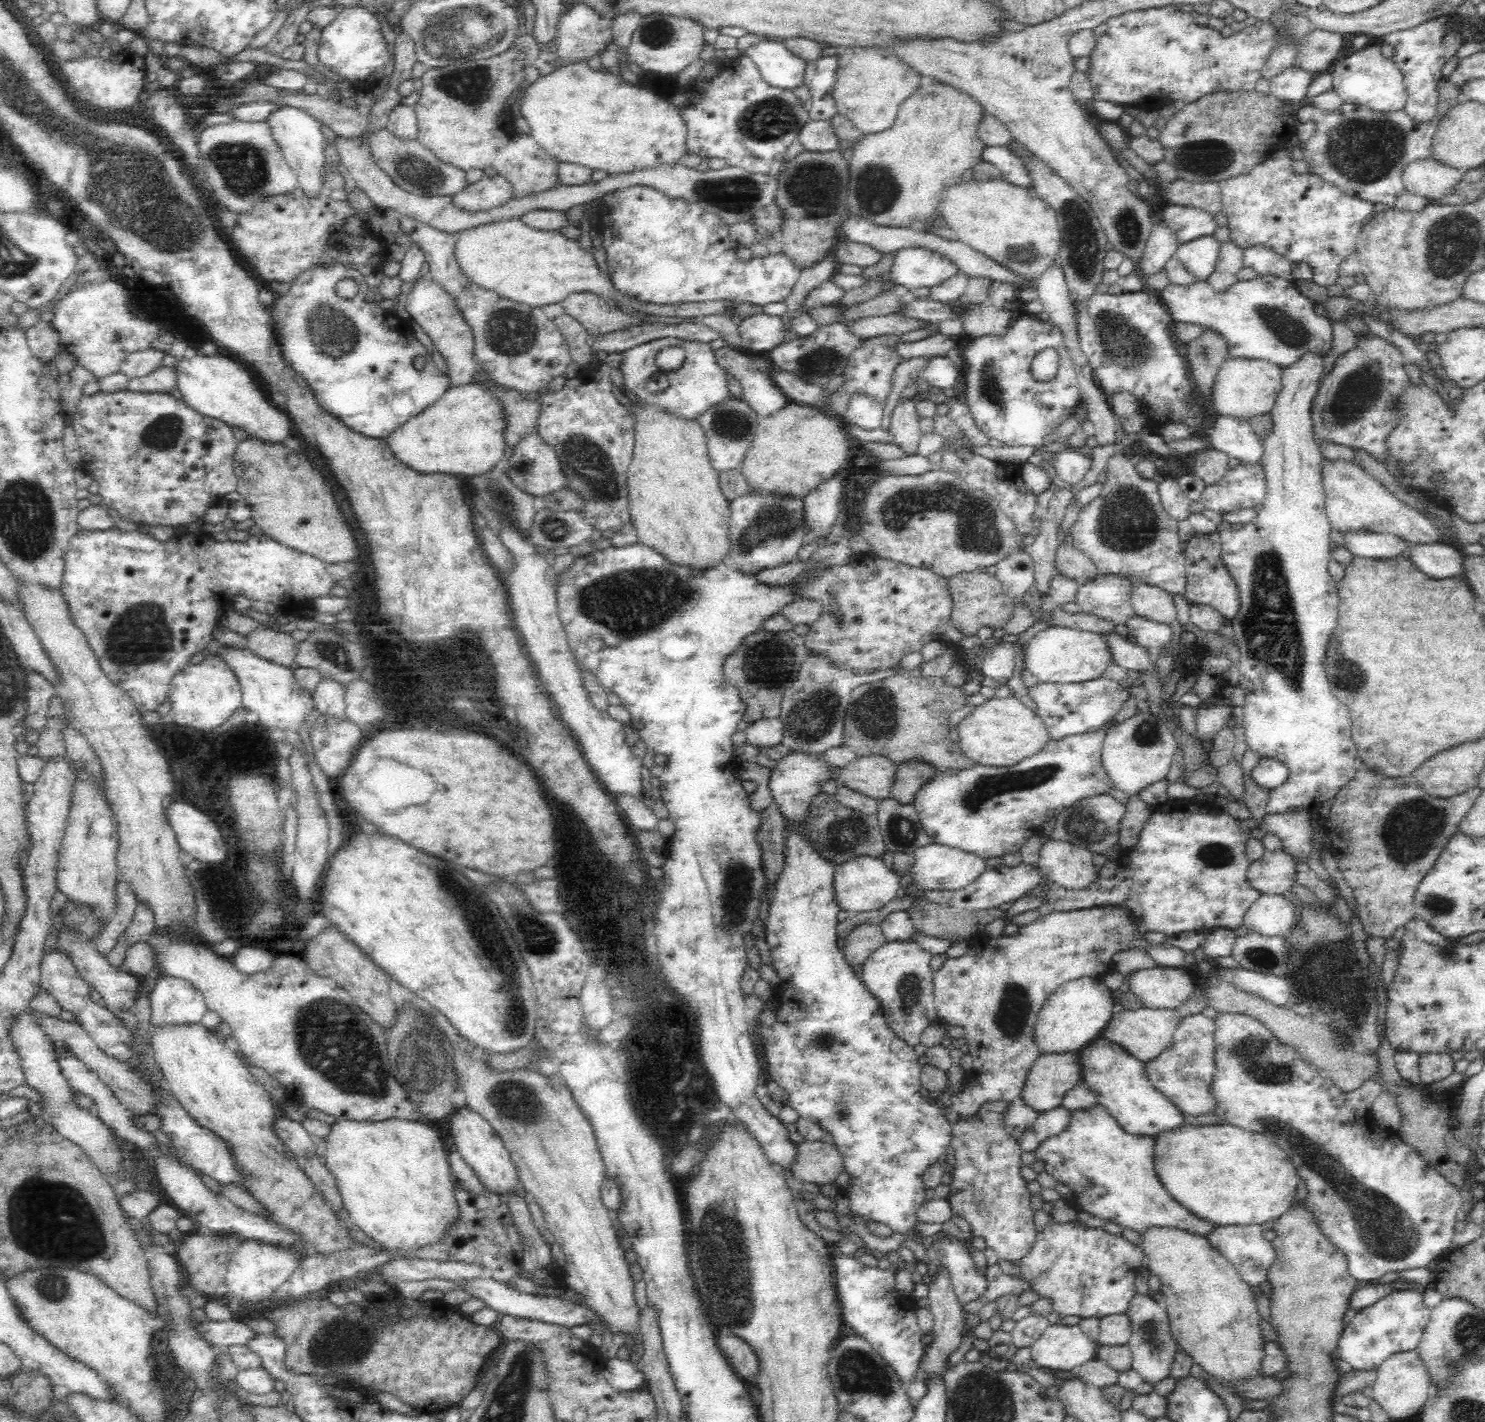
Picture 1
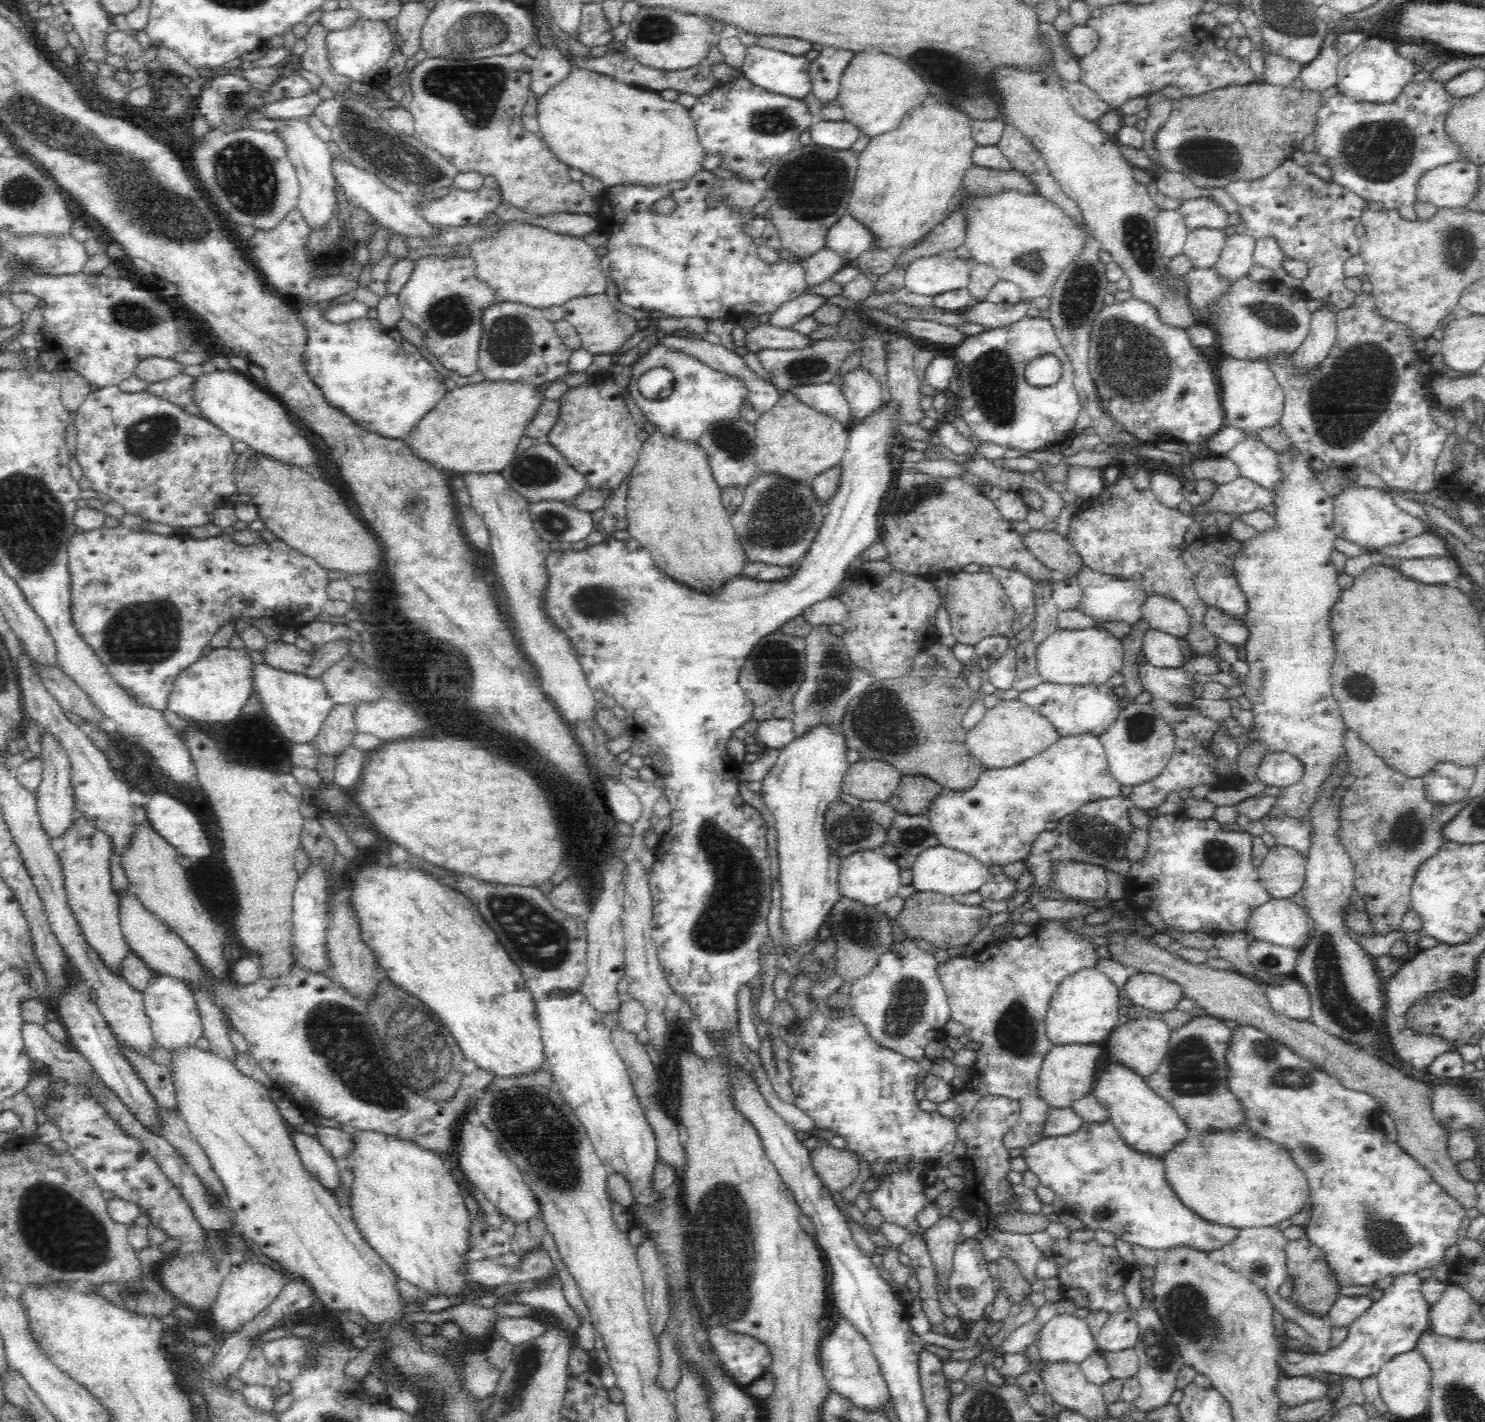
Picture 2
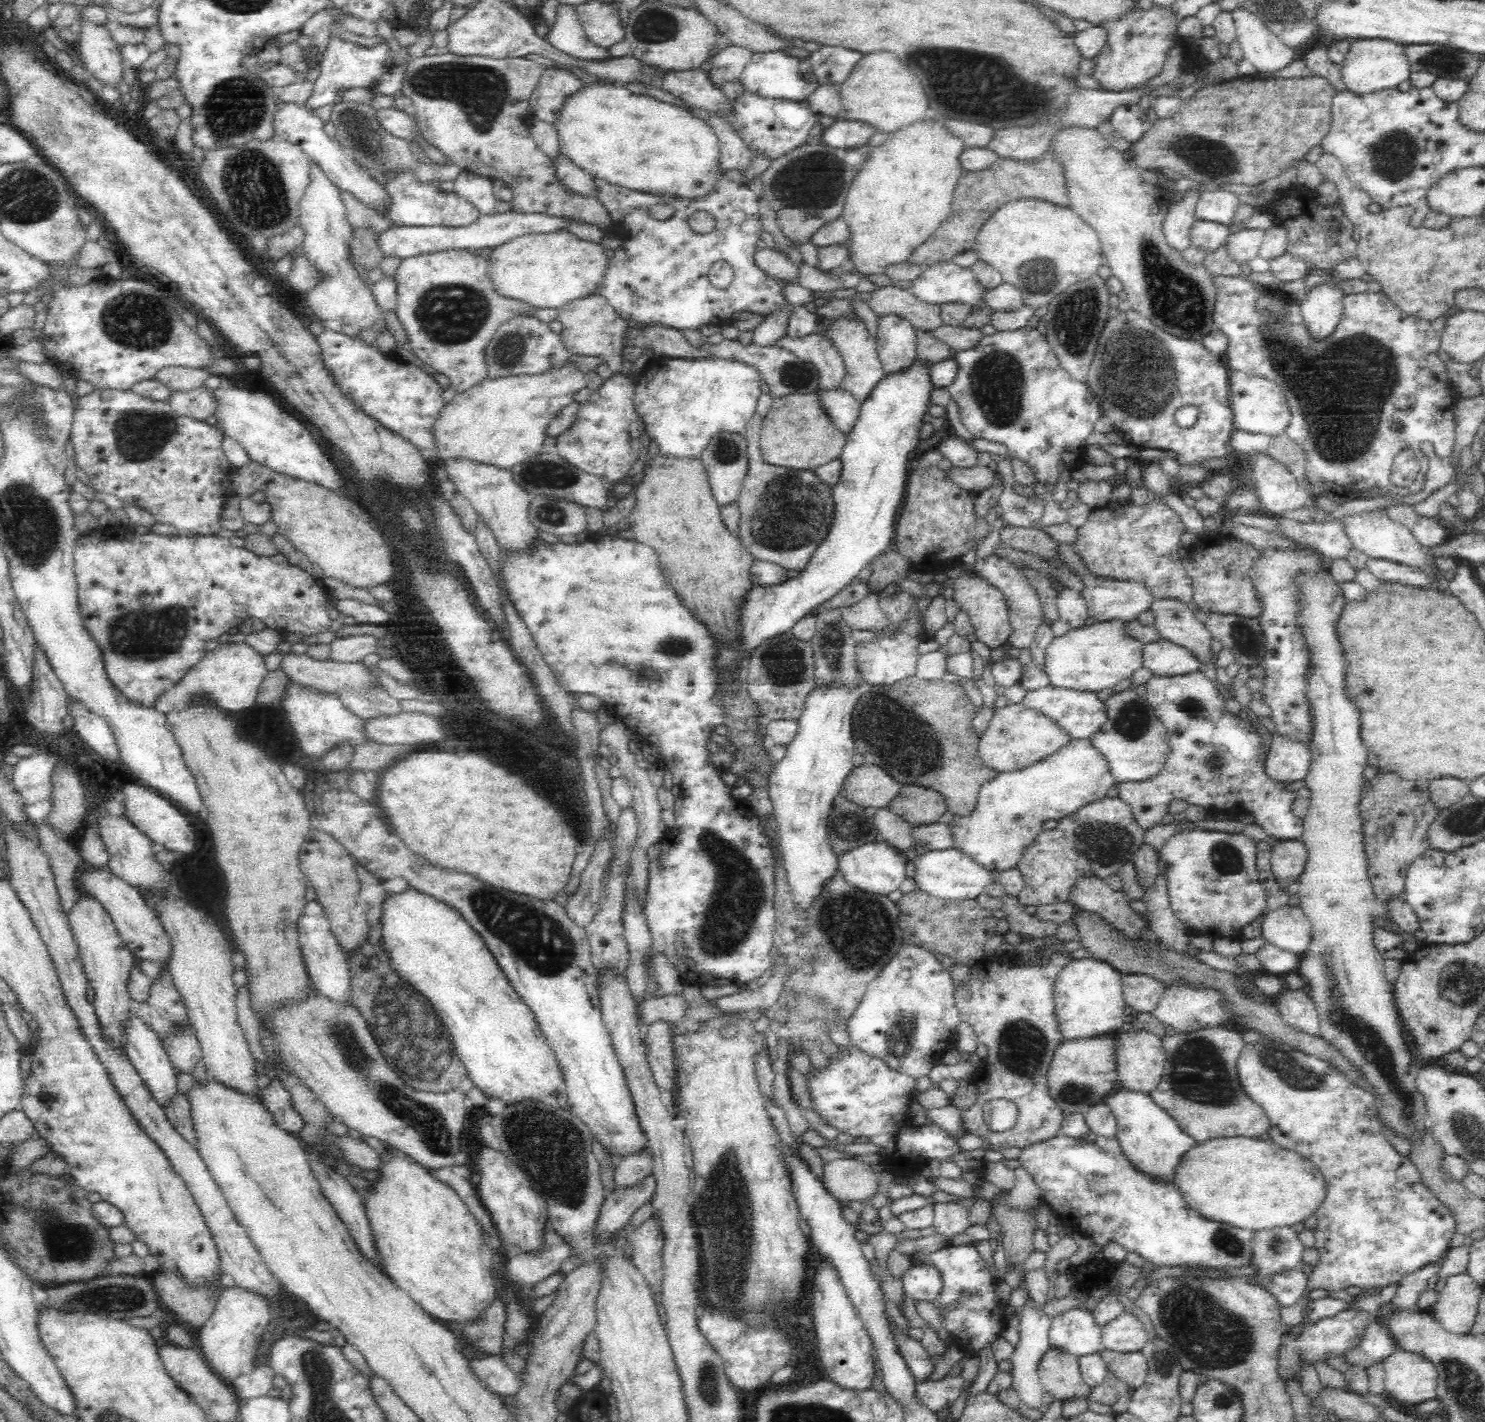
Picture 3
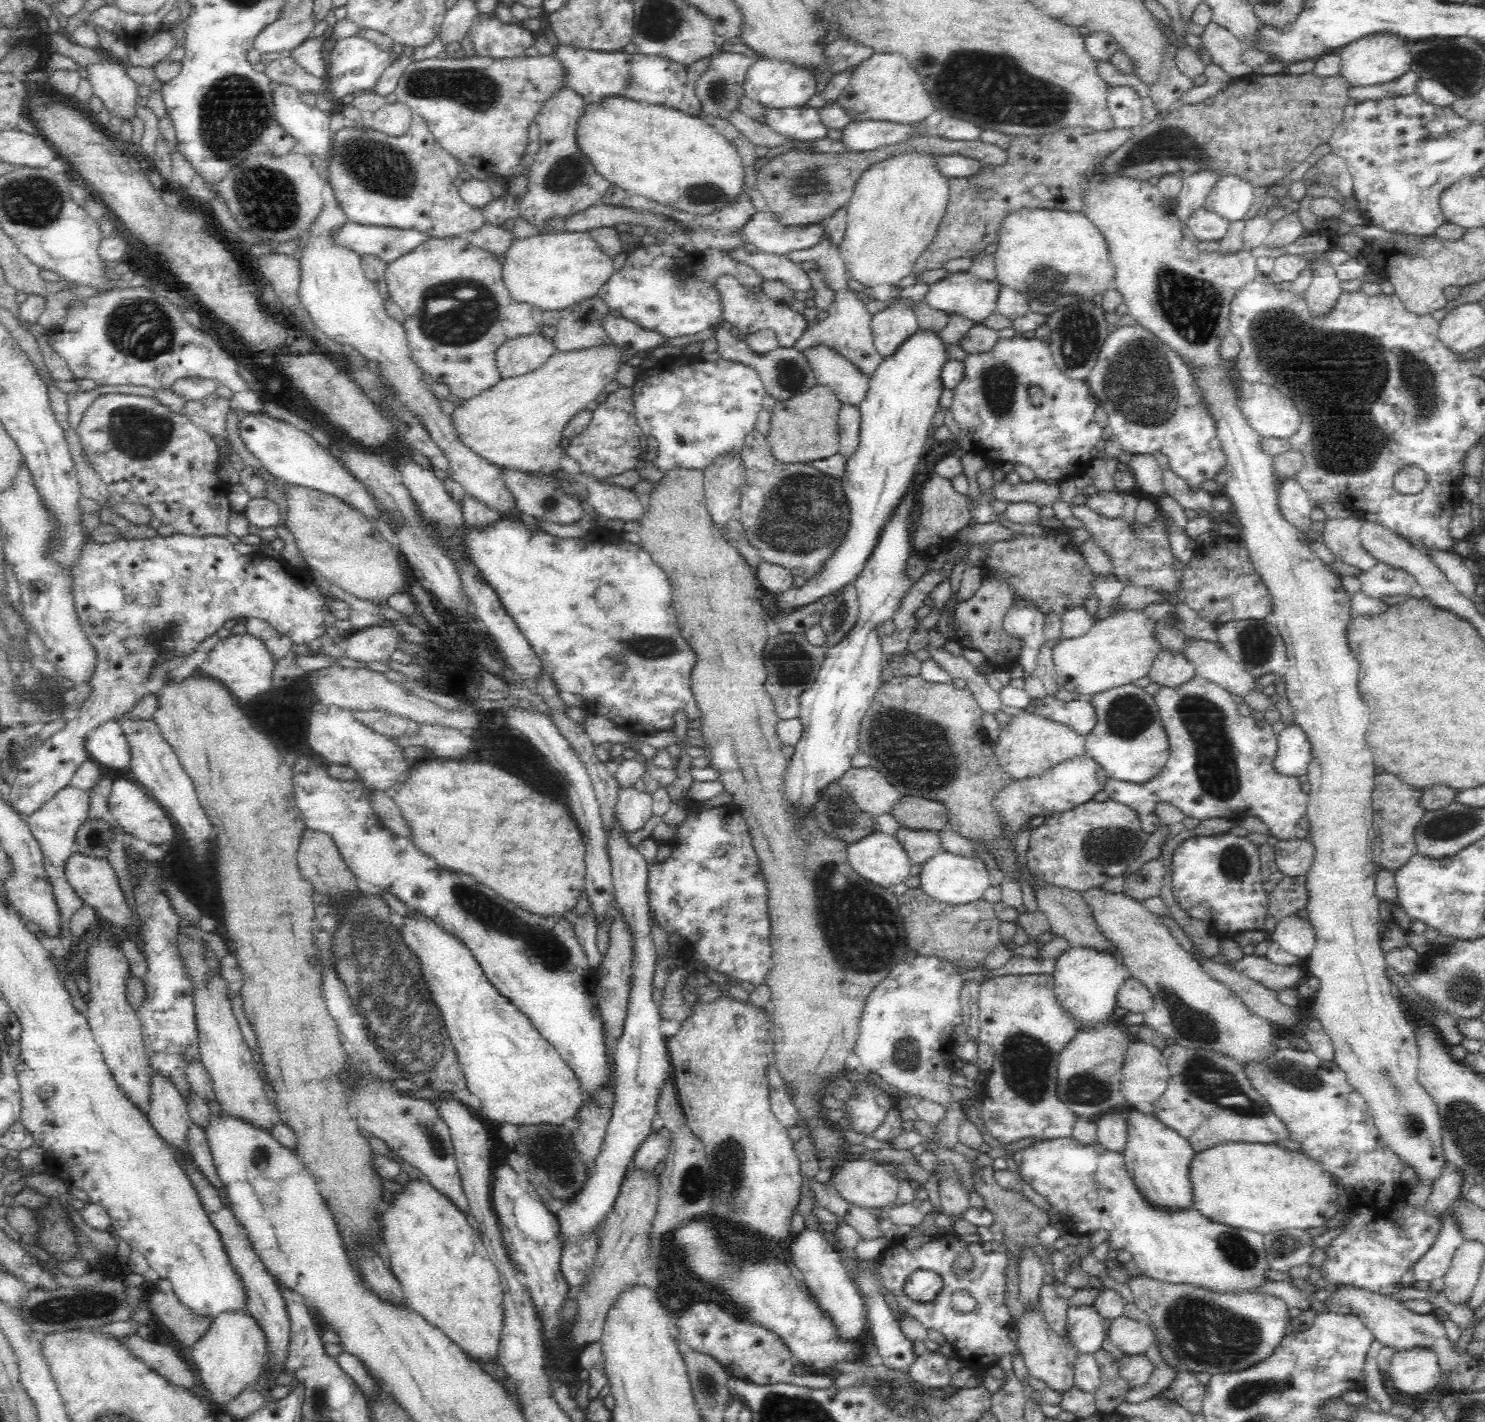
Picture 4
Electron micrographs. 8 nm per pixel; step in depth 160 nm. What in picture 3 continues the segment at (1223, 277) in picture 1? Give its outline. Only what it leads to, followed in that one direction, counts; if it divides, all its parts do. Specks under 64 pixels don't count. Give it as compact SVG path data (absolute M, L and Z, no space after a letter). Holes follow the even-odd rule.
M1243 229L1229 234L1225 242L1230 258L1238 265L1249 264L1252 258L1258 257L1265 230Z

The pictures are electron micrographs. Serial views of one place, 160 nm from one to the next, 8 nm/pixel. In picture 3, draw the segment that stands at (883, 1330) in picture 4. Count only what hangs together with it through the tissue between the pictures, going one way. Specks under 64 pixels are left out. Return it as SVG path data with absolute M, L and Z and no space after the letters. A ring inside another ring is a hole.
M897 1325L894 1326L894 1335L896 1335L896 1341L898 1341L898 1347L912 1371L912 1376L918 1382L926 1382L928 1378L932 1378L935 1370L935 1362L930 1353L924 1349L918 1340L908 1337L904 1333L903 1329L900 1329Z

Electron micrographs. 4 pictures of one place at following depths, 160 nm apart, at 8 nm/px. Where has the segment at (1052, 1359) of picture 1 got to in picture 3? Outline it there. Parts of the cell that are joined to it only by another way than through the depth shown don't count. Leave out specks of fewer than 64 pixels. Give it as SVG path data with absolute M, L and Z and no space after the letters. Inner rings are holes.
M1086 1308L1060 1311L1051 1318L1049 1345L1075 1357L1101 1351L1101 1326Z

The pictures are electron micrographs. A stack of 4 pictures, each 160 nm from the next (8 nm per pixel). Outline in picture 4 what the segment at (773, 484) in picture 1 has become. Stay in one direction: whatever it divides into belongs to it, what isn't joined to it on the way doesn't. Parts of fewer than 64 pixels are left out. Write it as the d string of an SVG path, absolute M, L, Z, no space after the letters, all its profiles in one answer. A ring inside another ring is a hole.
M816 384L802 394L776 401L771 408L769 431L765 434L770 455L784 464L811 464L839 452L837 408L841 400L830 388Z

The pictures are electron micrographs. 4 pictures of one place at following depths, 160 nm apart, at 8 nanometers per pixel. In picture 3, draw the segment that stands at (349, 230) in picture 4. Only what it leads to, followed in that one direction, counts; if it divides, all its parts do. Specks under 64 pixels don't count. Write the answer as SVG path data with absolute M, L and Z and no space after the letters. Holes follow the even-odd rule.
M514 210L505 213L494 213L491 215L480 215L472 224L468 226L393 226L378 233L378 243L385 256L394 256L401 259L419 256L420 254L430 254L448 250L467 249L474 252L478 249L492 249L528 233L547 233L548 231L560 230L566 218L548 216L546 214L522 214Z

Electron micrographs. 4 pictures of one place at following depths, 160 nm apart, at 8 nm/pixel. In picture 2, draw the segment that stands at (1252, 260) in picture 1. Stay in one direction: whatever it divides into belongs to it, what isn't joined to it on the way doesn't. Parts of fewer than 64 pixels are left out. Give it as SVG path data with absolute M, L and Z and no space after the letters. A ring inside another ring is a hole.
M1262 238L1255 241L1253 264L1271 270L1272 278L1282 281L1286 286L1300 291L1302 280L1293 277L1284 269L1283 251L1278 247L1275 238Z

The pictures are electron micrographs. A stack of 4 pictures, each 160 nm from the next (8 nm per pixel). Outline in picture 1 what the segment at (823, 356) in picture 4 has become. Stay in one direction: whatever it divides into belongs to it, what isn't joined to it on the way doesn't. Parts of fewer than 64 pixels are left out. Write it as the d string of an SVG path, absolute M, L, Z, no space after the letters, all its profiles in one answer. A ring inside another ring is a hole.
M763 311L742 319L738 328L743 344L742 351L768 352L786 341L786 329L780 317Z

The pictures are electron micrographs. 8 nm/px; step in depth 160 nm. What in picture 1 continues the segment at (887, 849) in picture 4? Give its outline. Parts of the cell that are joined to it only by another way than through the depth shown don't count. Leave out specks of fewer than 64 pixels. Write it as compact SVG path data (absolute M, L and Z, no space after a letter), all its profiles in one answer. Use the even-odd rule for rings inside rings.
M860 856L860 858L853 858L850 862L835 865L833 871L833 897L841 910L846 910L848 914L880 910L896 897L896 892L901 886L898 877L900 873L888 867L882 861L882 857Z

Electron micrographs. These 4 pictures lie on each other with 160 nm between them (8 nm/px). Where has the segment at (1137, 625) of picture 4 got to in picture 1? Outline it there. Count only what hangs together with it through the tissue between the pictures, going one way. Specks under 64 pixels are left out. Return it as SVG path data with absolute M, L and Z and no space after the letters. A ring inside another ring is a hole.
M1049 627L1036 632L1026 642L1026 672L1036 676L1039 682L1075 683L1103 675L1112 664L1111 654L1098 633L1072 628Z

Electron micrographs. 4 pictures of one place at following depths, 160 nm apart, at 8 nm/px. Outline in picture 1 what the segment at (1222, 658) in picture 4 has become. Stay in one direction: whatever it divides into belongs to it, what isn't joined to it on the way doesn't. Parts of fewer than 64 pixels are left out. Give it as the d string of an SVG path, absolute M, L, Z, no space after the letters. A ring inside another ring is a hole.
M1130 580L1129 601L1134 612L1154 622L1170 625L1177 617L1172 595L1160 586Z

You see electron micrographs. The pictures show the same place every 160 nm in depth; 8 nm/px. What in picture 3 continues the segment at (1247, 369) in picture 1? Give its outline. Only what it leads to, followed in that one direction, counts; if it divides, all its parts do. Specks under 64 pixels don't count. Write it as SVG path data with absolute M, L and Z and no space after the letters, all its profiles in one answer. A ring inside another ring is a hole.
M1231 369L1228 373L1229 405L1232 411L1233 428L1251 433L1276 436L1284 433L1290 418L1289 403L1278 384L1264 375Z

